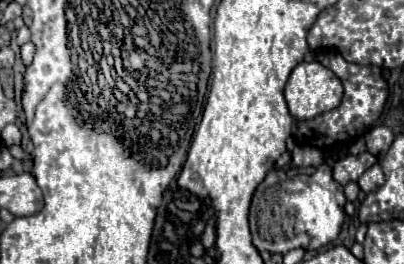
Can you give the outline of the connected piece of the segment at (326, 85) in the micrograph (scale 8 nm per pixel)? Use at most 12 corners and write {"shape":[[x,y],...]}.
{"shape":[[302,61],[284,97],[292,117],[340,105],[342,83],[322,63]]}

